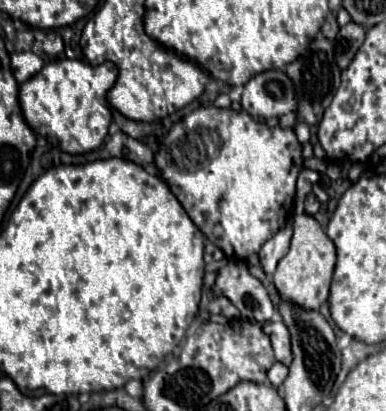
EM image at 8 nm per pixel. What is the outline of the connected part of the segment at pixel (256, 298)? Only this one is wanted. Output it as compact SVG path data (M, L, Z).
M229 261L217 271L213 295L227 297L239 309L243 319L255 323L265 323L275 313L267 289L249 273L245 261Z

